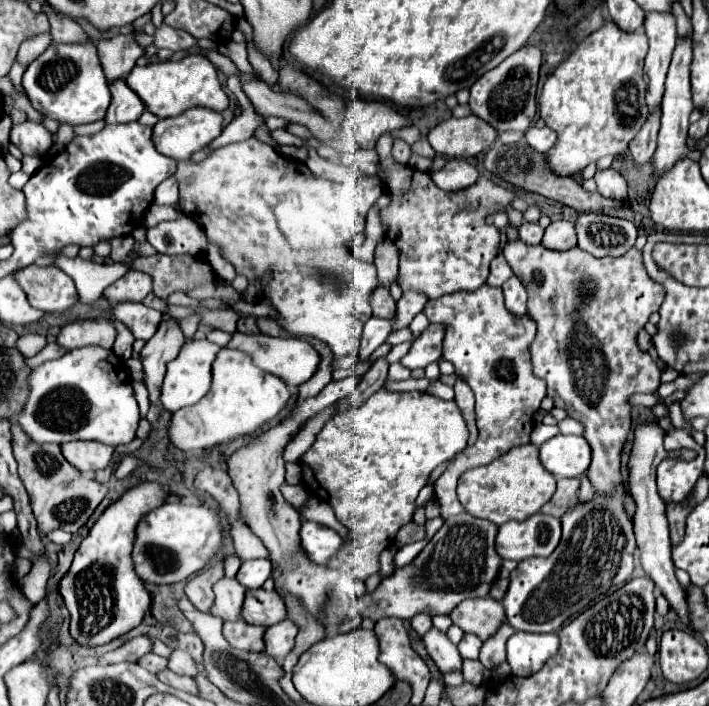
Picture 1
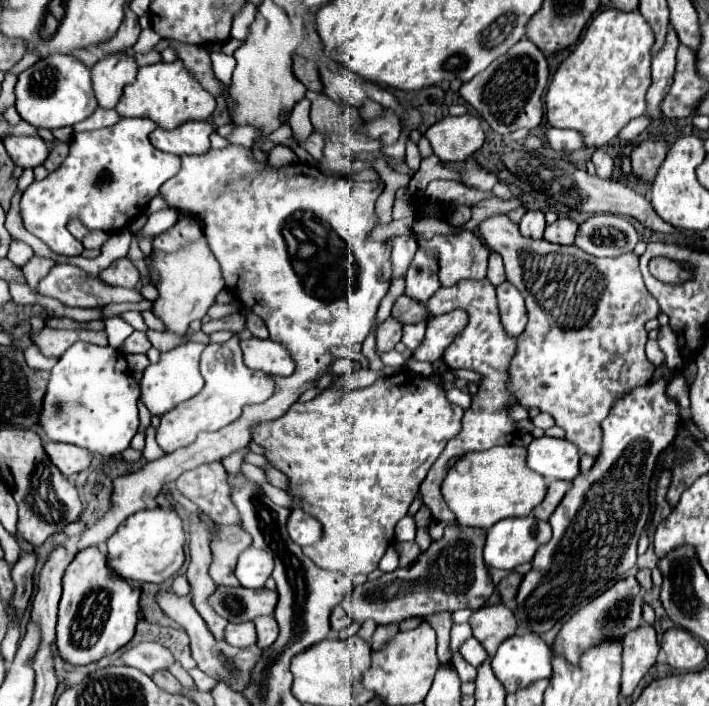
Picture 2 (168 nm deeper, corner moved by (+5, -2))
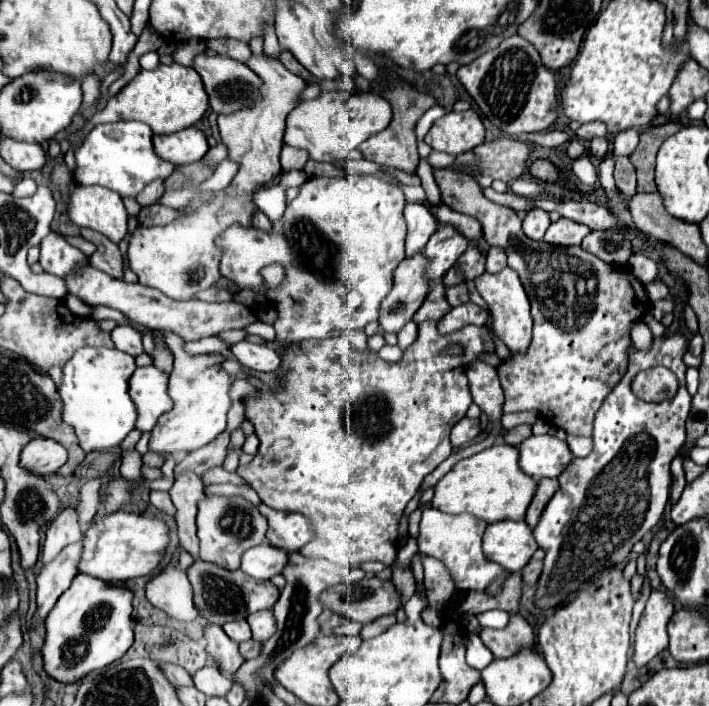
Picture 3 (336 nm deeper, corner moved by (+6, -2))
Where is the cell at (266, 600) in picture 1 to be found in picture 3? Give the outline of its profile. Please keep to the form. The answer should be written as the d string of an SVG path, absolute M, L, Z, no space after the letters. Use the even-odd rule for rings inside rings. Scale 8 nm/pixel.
M196 561L186 571L192 587L194 587L194 605L202 619L224 625L228 621L246 619L250 613L272 609L280 597L280 591L270 581L256 581L242 571L226 571L206 561Z

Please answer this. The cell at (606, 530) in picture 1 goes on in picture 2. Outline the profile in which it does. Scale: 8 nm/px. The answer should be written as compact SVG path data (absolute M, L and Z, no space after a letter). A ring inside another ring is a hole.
M659 379L631 389L629 393L625 393L613 403L607 419L601 423L603 429L601 453L587 473L579 473L573 479L571 489L565 493L555 513L549 517L553 535L545 545L537 549L533 559L533 569L525 575L519 587L515 615L523 629L533 633L547 633L555 623L575 613L583 605L583 597L585 603L589 603L593 597L601 595L615 581L619 581L619 577L623 577L635 567L637 541L651 517L651 501L649 501L651 479L657 469L661 453L673 445L681 425L679 405L675 399L667 397L667 385L669 379Z

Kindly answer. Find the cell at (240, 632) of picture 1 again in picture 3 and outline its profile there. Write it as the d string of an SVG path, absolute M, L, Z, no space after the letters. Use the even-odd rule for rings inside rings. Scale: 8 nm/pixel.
M246 619L242 621L230 621L226 625L222 625L222 629L226 631L226 635L236 641L236 643L242 643L242 641L248 641L252 635L250 635L250 627L246 623Z

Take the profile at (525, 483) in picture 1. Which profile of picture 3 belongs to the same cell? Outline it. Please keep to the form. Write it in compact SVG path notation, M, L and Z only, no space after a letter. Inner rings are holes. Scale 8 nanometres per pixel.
M494 443L492 447L458 461L434 487L432 507L450 515L470 513L486 523L504 519L522 521L530 499L536 493L536 479L526 475L518 465L518 449L506 443Z

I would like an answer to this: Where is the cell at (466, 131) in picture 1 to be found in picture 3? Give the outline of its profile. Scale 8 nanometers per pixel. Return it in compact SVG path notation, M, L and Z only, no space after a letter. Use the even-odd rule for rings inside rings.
M472 109L462 113L452 111L432 125L424 141L436 151L460 155L472 151L484 141L484 125L478 113Z

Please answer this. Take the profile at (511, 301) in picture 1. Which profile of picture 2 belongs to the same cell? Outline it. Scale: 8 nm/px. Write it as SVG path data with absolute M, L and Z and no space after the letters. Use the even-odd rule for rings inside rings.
M505 281L503 285L497 287L497 303L505 333L509 337L519 337L527 325L527 309L523 295L515 289L515 285Z

